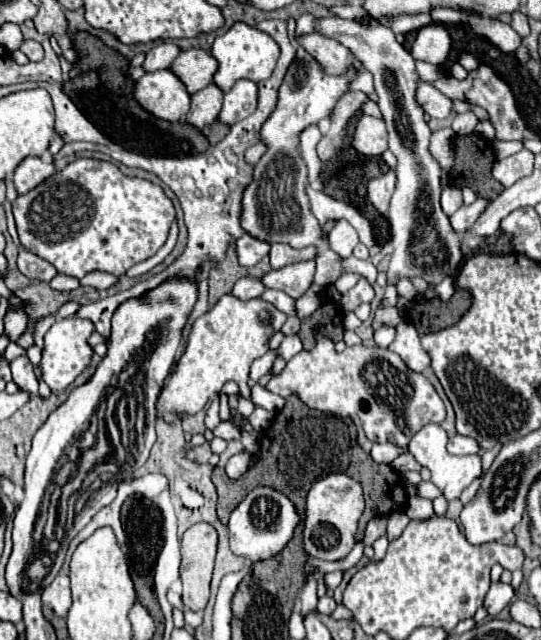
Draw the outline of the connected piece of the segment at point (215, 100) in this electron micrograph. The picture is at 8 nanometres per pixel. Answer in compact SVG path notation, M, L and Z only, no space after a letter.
M209 84L207 88L191 96L191 108L189 114L185 116L185 122L195 126L197 130L203 130L205 126L217 120L221 102L223 102L223 92L215 84Z

